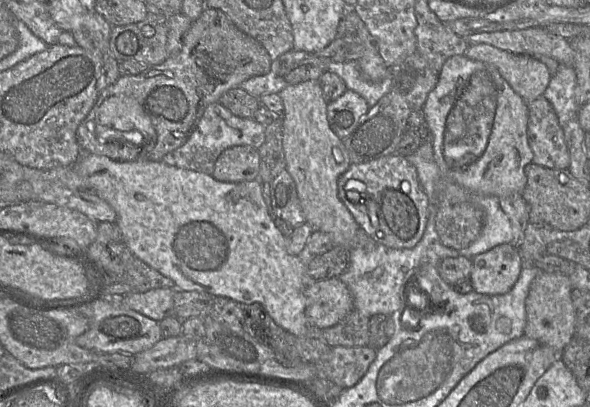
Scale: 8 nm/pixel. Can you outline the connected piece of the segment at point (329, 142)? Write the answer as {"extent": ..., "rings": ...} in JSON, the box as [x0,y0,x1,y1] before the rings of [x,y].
{"extent":[279,81,359,248],"rings":[[[305,81],[279,93],[283,105],[283,150],[286,169],[293,178],[306,222],[314,230],[328,234],[334,246],[353,248],[359,224],[338,196],[338,178],[351,161],[344,143],[332,131],[320,81]]]}

